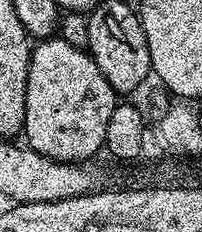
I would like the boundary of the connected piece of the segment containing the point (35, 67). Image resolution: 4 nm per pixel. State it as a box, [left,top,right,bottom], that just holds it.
[23,35,118,162]

